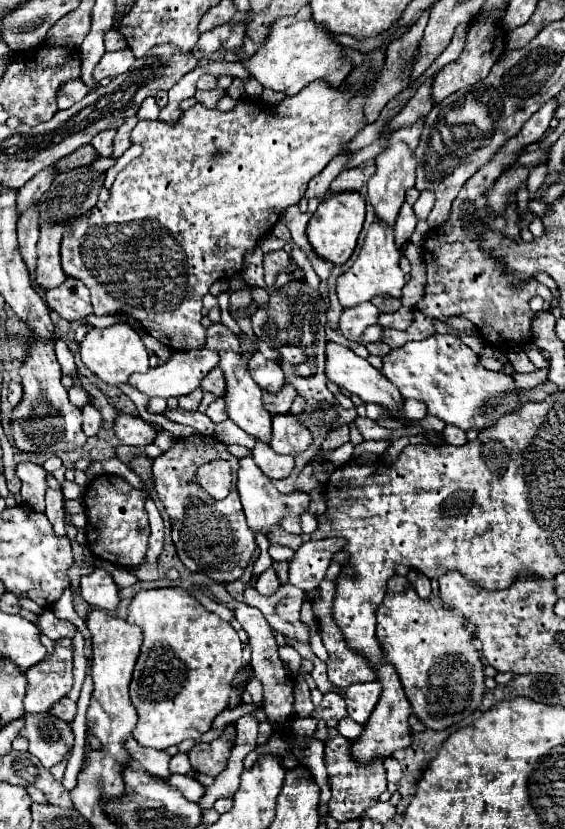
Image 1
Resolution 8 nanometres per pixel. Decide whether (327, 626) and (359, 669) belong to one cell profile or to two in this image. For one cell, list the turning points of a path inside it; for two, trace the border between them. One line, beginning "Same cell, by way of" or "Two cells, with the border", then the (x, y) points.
Same cell, by way of (339, 650)

